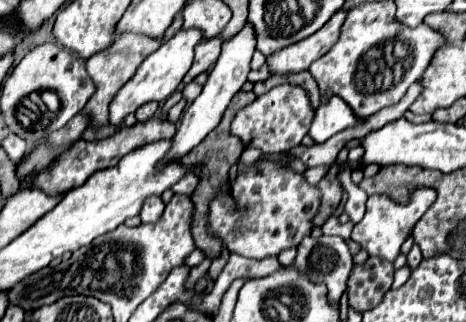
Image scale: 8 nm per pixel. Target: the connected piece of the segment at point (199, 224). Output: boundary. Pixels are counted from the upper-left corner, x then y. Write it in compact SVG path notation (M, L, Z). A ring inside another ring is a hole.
M240 90L240 92L232 98L230 106L226 108L226 112L224 112L224 116L222 116L222 122L220 122L194 150L190 150L190 152L182 158L182 164L196 164L196 162L202 162L202 164L204 164L204 168L200 168L200 172L198 172L198 174L202 176L202 182L200 182L200 186L196 188L196 192L192 194L192 200L194 200L194 204L196 204L196 220L192 220L192 234L196 236L196 246L202 248L204 254L210 256L210 258L216 258L218 252L220 252L220 240L216 240L216 236L212 236L212 232L208 230L210 202L214 200L214 196L216 196L216 192L220 190L220 186L228 184L230 166L238 160L240 152L244 150L242 140L238 140L238 136L232 136L232 134L230 134L230 124L232 124L236 112L242 110L248 102L254 102L254 100L256 100L256 94L254 94L254 92L242 92L242 90Z

